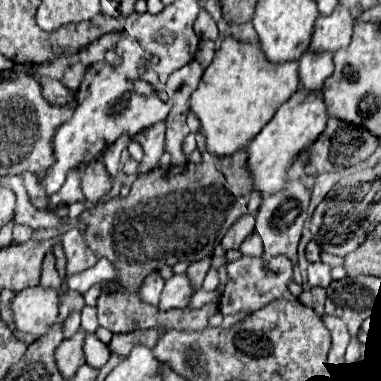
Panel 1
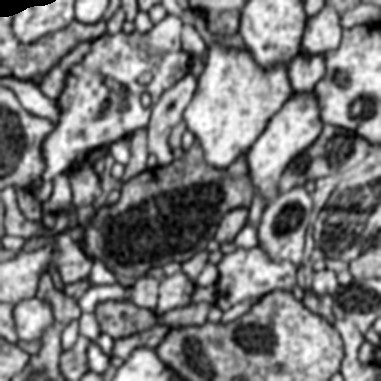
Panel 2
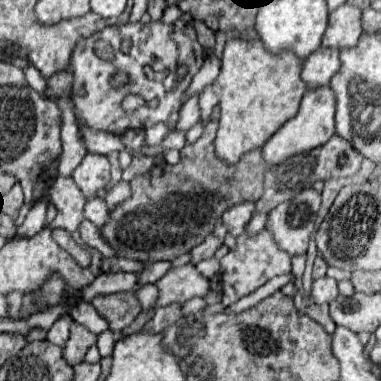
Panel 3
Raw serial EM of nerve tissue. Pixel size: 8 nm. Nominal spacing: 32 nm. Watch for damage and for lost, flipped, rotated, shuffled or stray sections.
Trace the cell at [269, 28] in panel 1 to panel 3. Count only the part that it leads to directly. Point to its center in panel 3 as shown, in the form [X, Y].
[295, 19]

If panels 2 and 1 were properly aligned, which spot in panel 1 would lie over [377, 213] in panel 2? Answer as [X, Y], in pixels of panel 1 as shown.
[376, 212]

